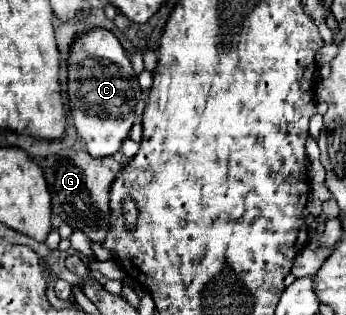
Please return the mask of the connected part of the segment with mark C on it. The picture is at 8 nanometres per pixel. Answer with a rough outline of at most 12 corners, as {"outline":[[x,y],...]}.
{"outline":[[106,29],[70,49],[68,99],[92,157],[130,137],[146,97]]}

